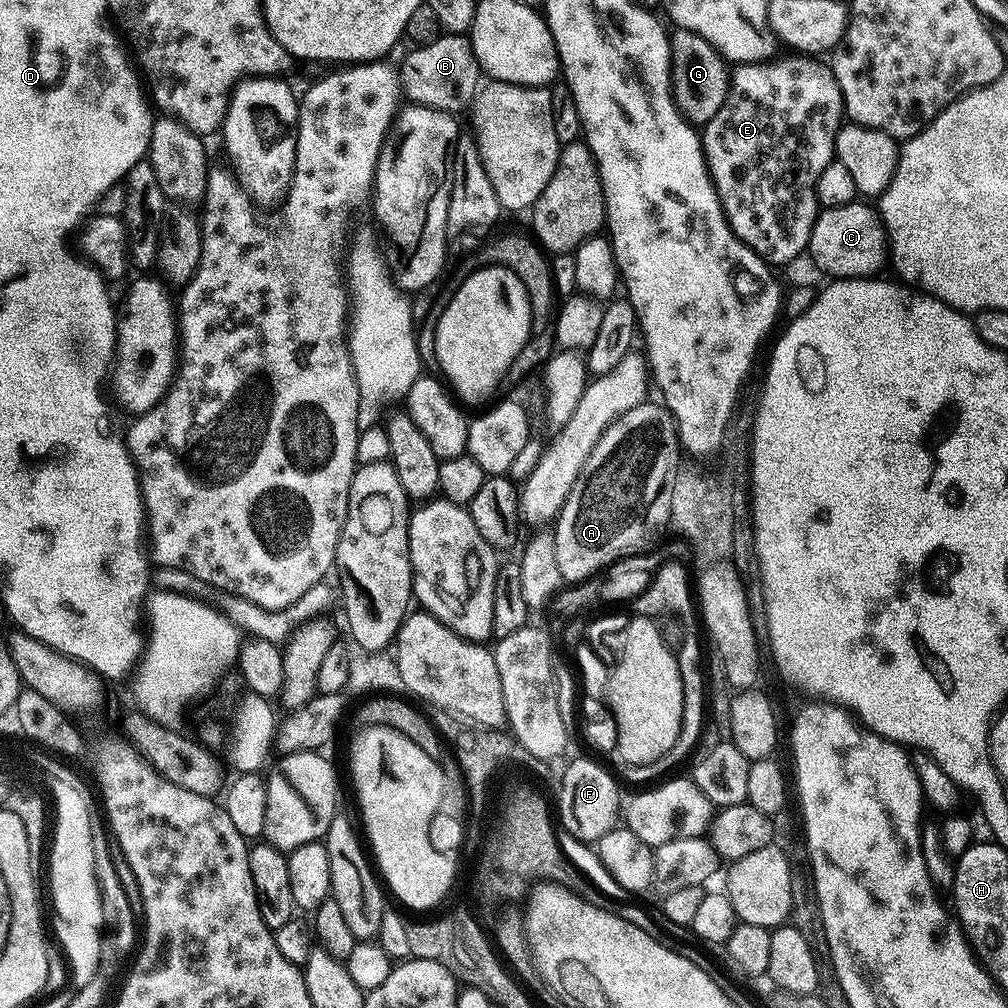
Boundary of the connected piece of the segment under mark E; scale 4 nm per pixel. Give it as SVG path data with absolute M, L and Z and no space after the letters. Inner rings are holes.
M812 54L788 55L792 56L784 56L781 60L764 58L751 64L735 65L730 72L728 96L725 97L724 104L718 110L718 114L714 114L714 118L710 118L710 122L703 125L702 128L704 161L708 163L708 174L712 178L712 185L716 187L716 193L720 196L720 204L724 207L724 216L732 227L732 233L772 266L777 266L776 264L791 265L808 247L810 234L814 230L814 222L821 211L820 199L816 196L816 183L822 178L822 172L826 170L826 166L830 166L830 162L836 155L836 135L839 134L842 121L846 116L842 90L838 86L831 67L825 61L824 64L820 61L823 59Z

